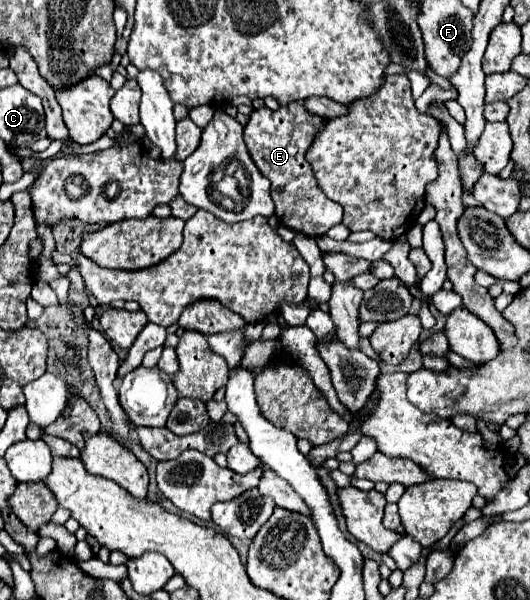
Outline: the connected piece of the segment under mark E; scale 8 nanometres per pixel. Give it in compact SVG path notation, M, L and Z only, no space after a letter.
M289 103L277 111L269 111L267 107L253 111L245 127L245 143L249 147L251 159L259 167L261 175L271 181L271 199L277 207L275 215L289 229L309 237L325 235L343 219L343 207L319 191L311 165L305 159L305 153L311 147L315 135L321 131L323 123L325 117L309 113L303 103Z

